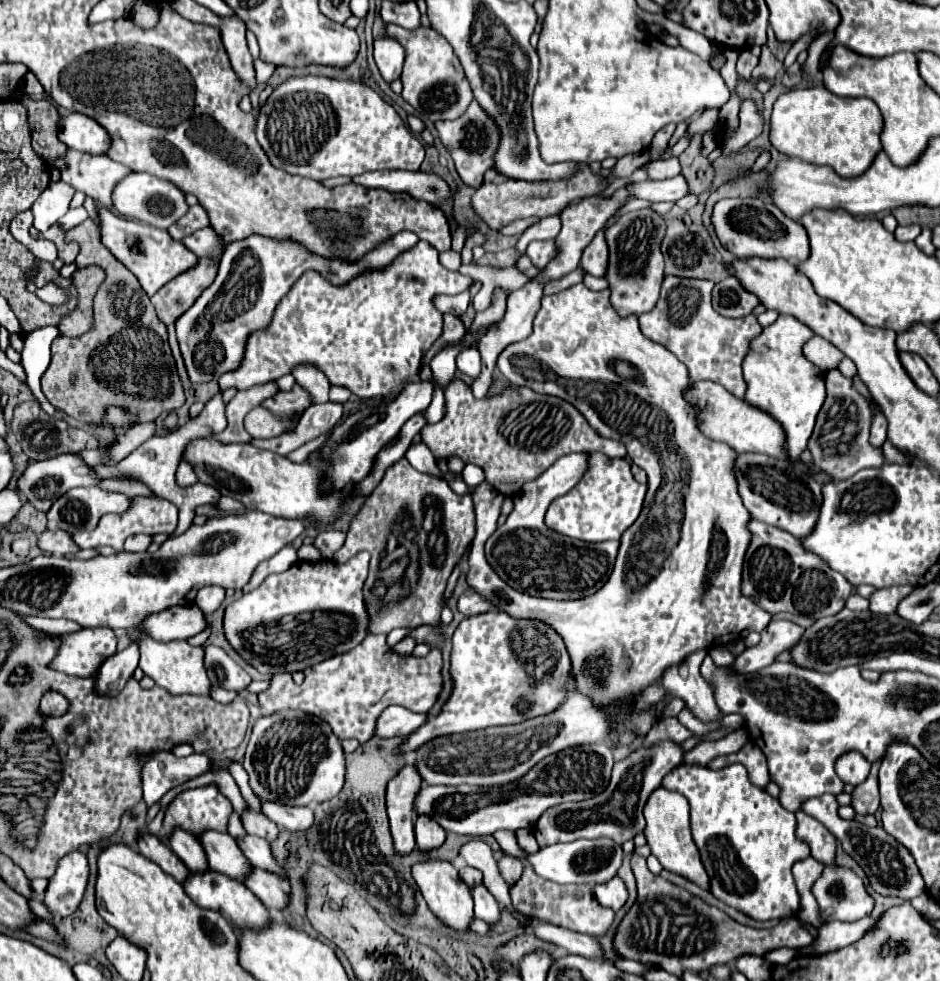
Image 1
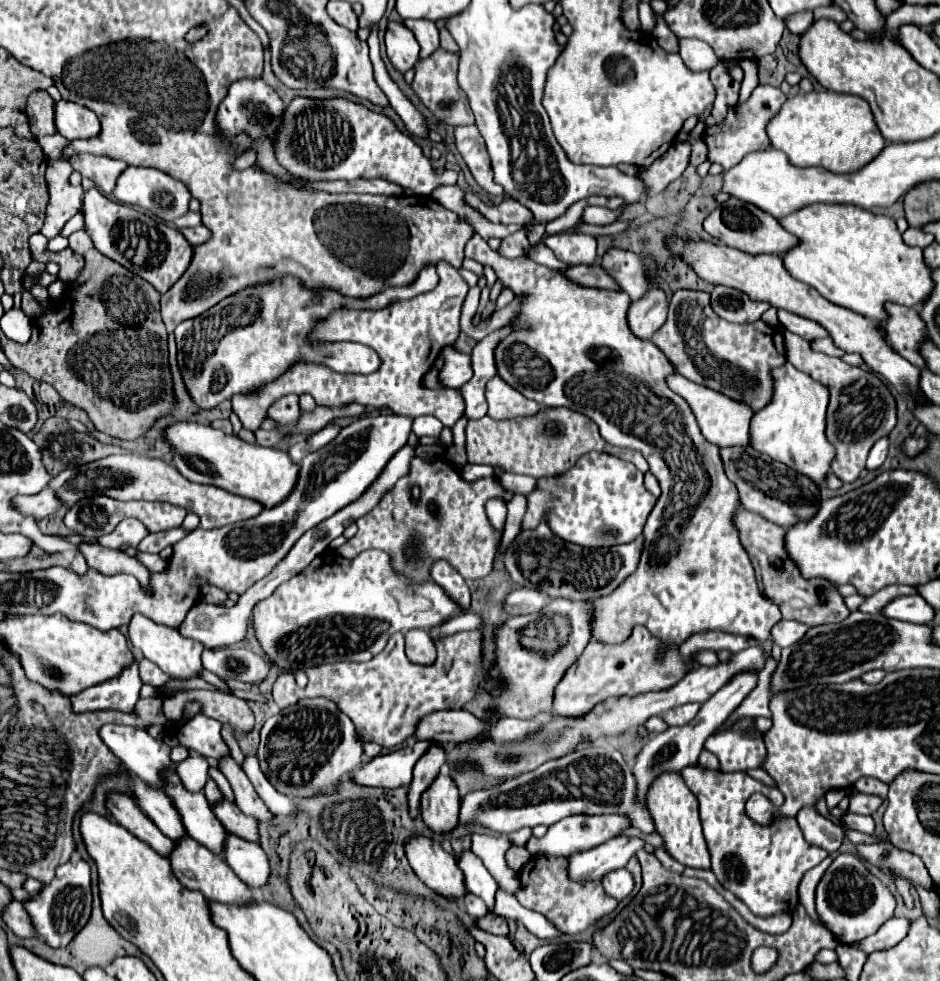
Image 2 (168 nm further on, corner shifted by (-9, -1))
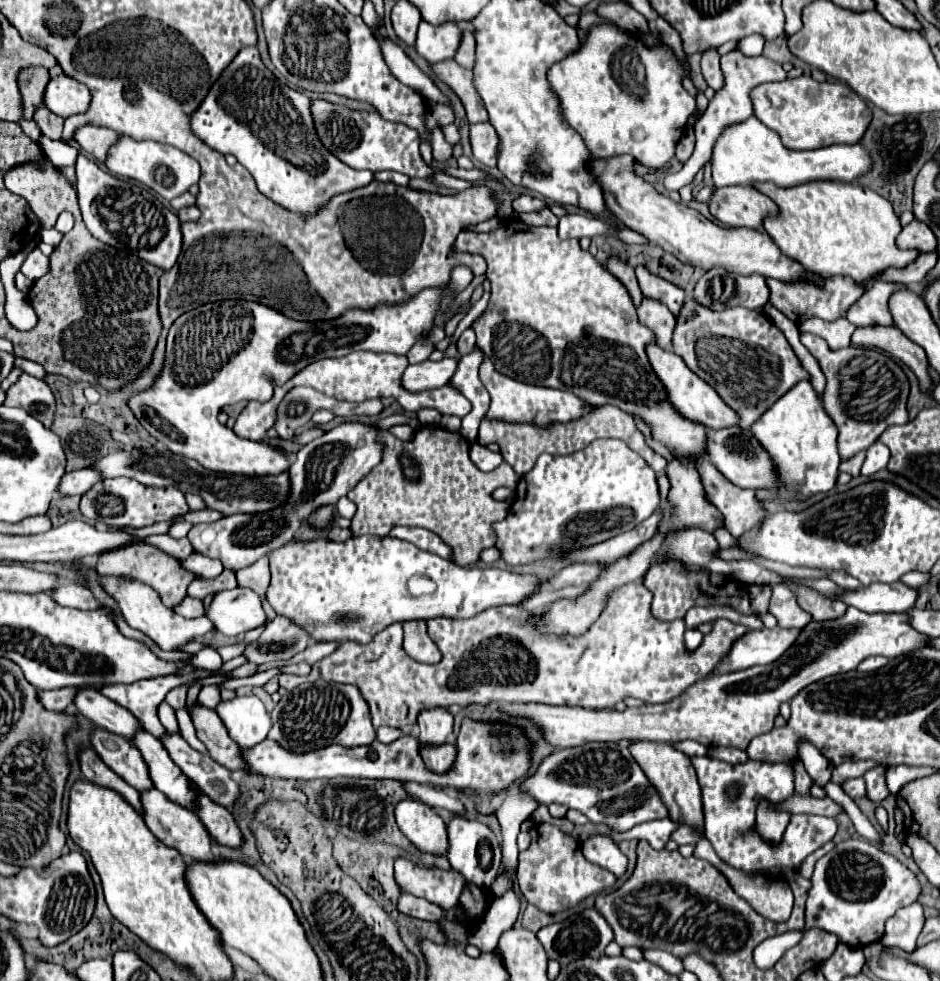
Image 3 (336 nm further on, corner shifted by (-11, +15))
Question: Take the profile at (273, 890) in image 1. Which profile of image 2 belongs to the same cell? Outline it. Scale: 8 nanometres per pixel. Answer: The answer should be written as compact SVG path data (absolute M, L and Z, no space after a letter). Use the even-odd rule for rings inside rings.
M227 834L223 846L223 858L245 884L259 888L267 882L269 862L259 844L247 842L235 834Z

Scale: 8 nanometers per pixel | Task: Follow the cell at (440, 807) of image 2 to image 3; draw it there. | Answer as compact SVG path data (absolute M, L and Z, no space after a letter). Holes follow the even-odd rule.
M453 744L441 746L421 746L421 758L425 766L435 774L445 774L453 768L457 758L457 748Z

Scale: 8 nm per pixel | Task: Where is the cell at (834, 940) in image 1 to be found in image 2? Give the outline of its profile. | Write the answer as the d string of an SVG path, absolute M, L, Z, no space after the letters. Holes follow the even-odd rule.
M891 918L887 924L883 924L883 928L879 928L879 932L875 936L869 936L867 940L863 940L863 944L855 944L855 946L865 950L867 954L871 954L875 950L893 948L907 936L909 926L911 926L911 920L907 920L907 918Z

